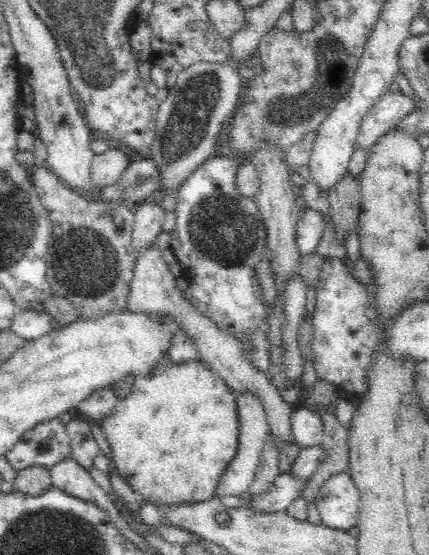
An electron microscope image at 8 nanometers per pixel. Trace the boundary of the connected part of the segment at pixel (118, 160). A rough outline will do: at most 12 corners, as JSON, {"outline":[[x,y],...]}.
{"outline":[[118,148],[95,154],[96,190],[117,183],[132,158]]}

